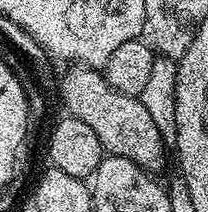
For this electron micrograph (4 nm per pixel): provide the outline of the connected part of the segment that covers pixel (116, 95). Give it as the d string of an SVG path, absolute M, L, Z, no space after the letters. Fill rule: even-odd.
M80 64L72 67L61 78L61 98L72 117L83 120L99 136L99 144L106 155L114 158L126 158L139 168L150 172L158 172L165 166L165 150L167 143L163 140L159 128L151 120L147 108L143 108L140 98L123 96L123 92L115 92L111 84L107 84L104 73L100 69Z

